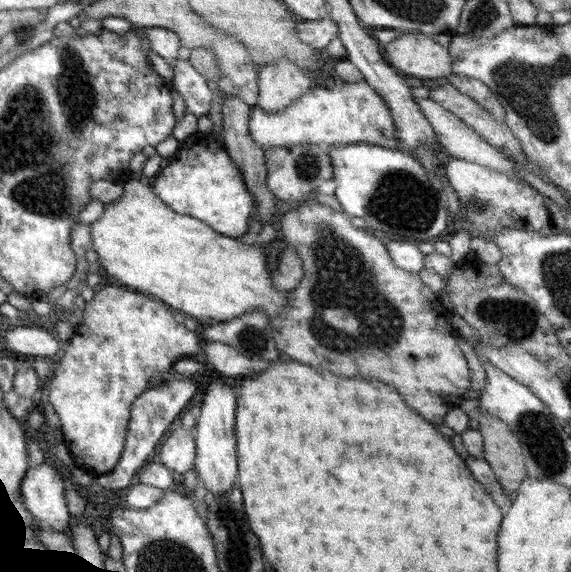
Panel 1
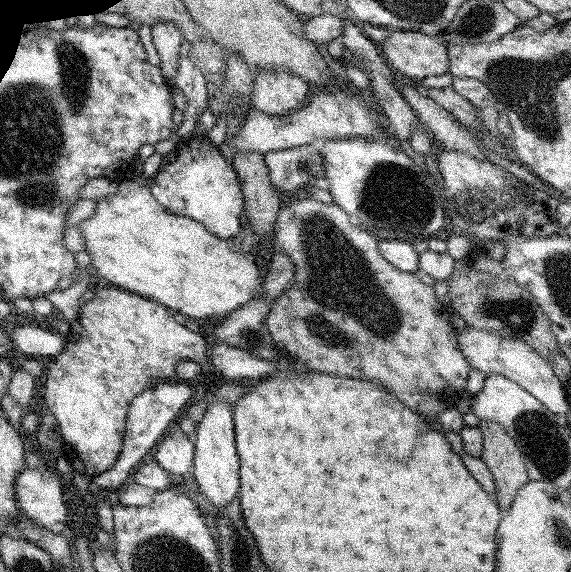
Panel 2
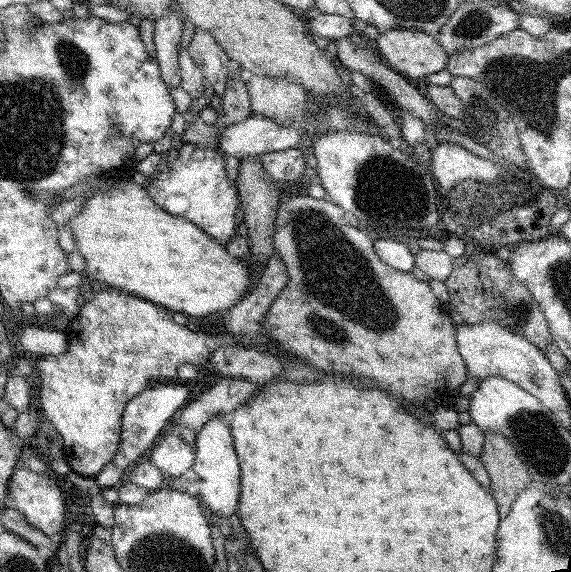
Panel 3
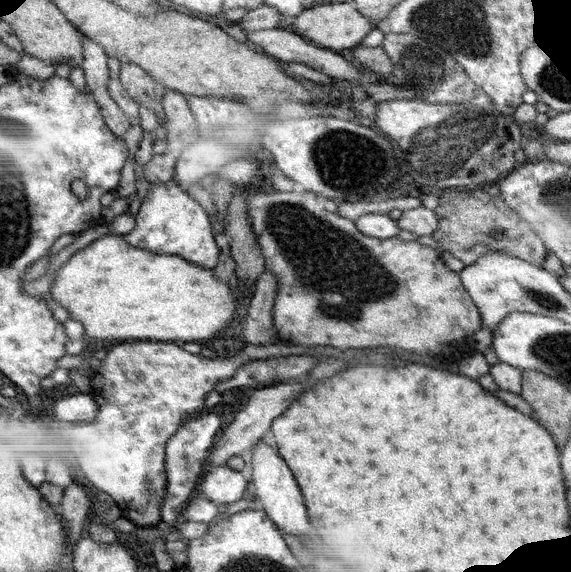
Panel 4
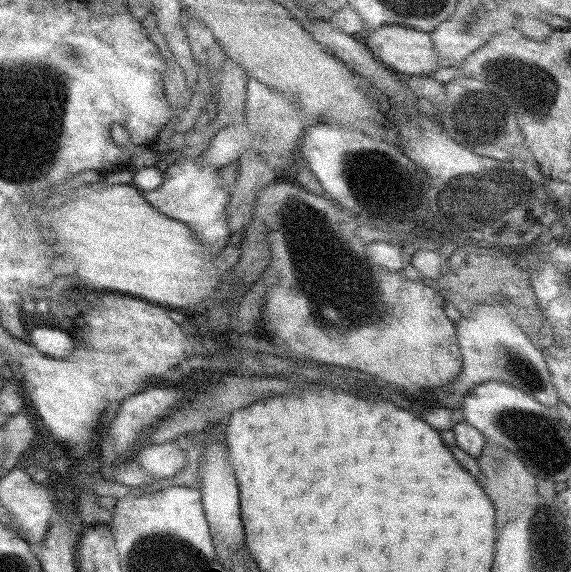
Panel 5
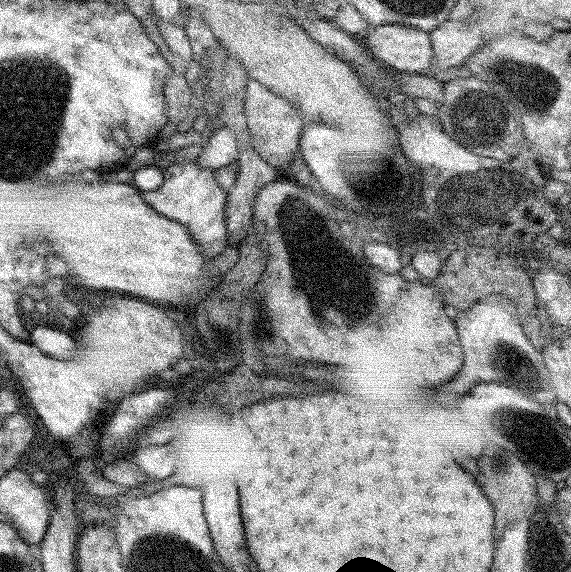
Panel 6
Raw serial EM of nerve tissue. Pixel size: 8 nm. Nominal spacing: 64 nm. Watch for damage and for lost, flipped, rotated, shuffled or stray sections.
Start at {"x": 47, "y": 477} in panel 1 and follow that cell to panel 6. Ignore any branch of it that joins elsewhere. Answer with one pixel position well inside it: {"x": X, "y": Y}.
{"x": 24, "y": 506}

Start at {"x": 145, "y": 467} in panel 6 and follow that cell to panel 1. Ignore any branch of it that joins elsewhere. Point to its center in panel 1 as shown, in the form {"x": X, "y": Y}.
{"x": 178, "y": 453}

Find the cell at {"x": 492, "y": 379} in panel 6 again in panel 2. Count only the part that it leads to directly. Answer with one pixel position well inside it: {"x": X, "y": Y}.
{"x": 494, "y": 354}

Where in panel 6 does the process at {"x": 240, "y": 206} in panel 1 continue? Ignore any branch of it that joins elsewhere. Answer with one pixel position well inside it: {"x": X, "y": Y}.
{"x": 190, "y": 196}

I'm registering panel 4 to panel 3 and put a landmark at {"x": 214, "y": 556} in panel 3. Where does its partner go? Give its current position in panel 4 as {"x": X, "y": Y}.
{"x": 297, "y": 565}

